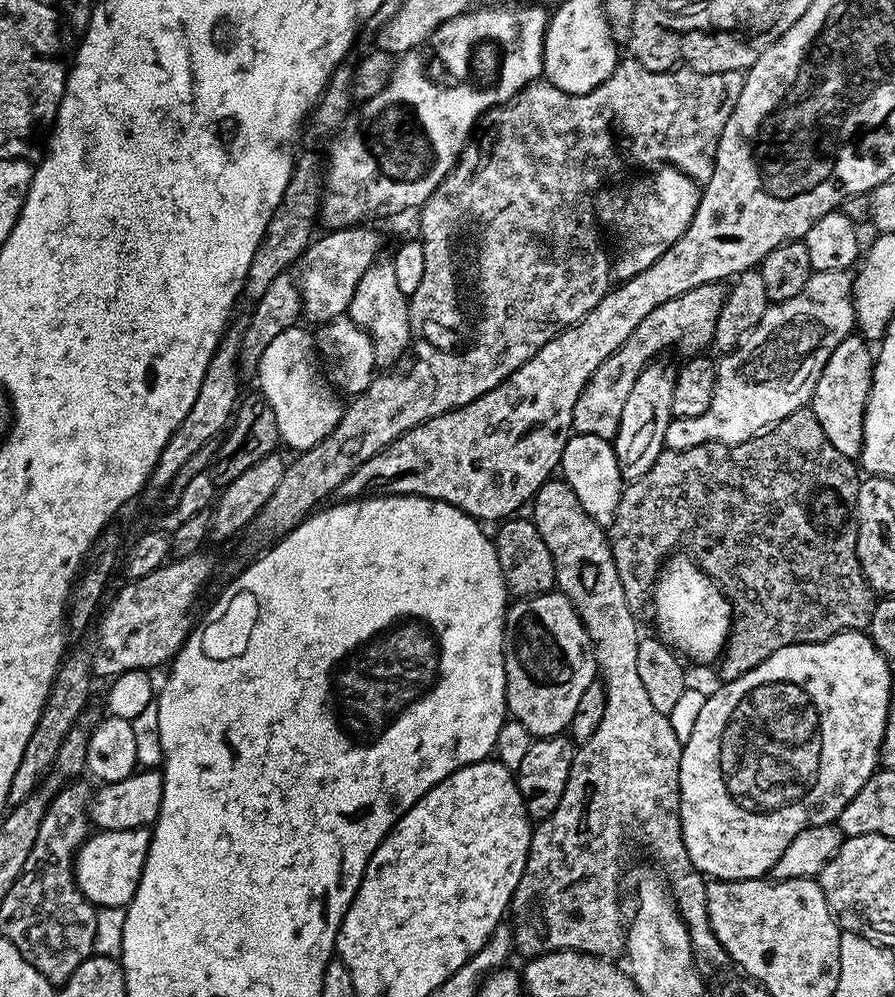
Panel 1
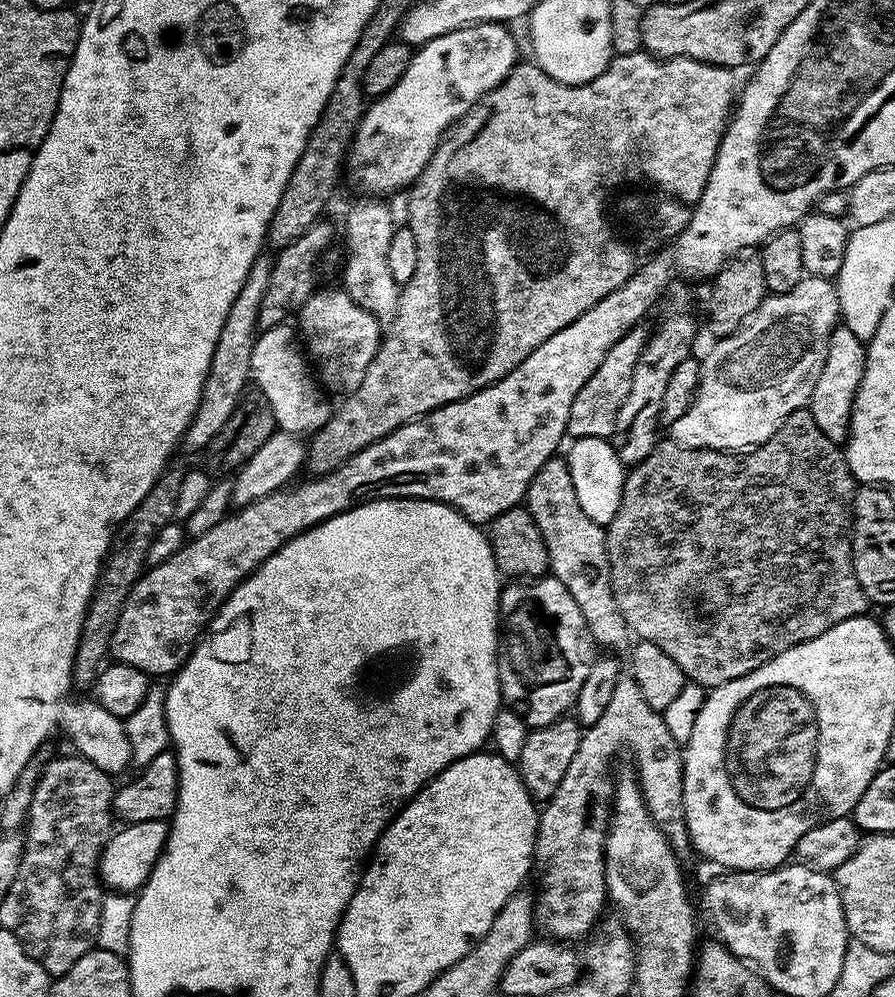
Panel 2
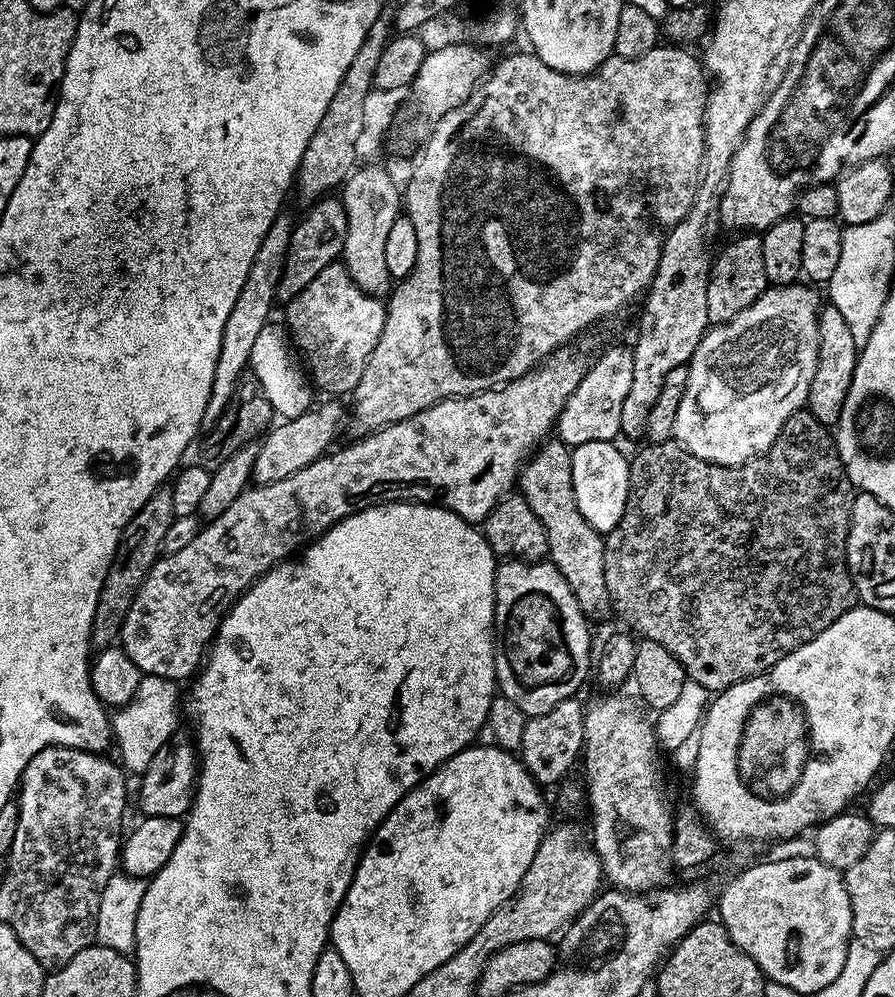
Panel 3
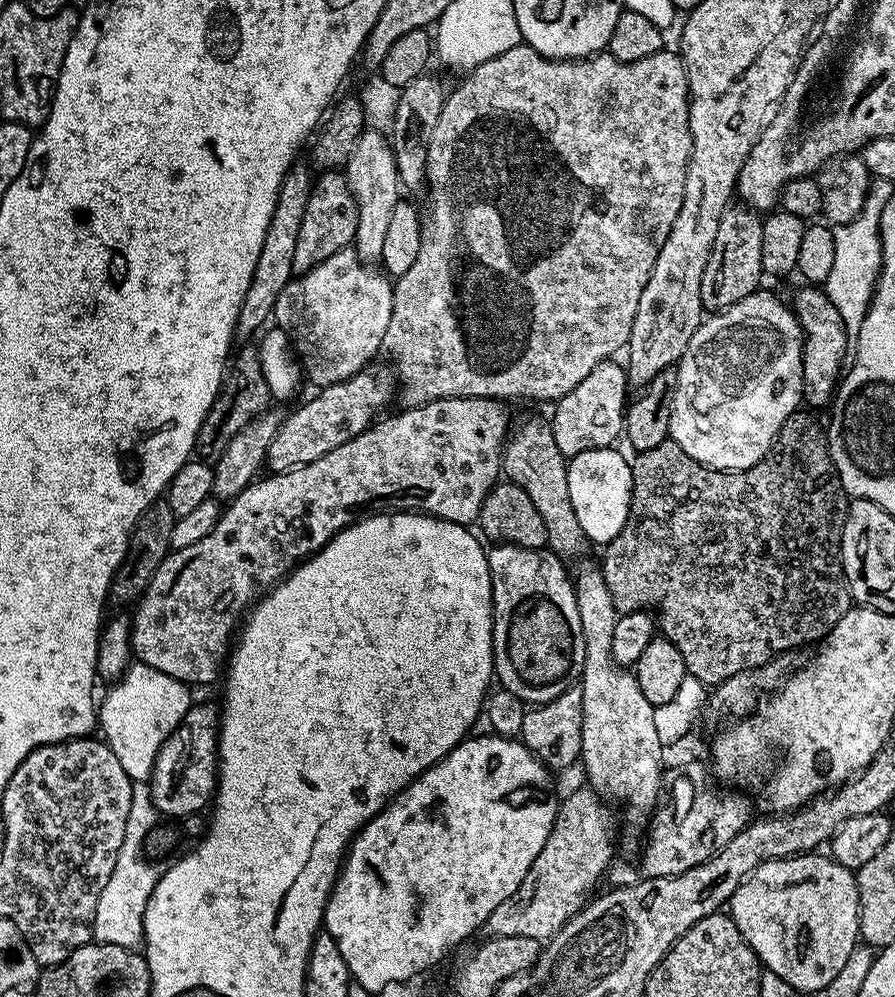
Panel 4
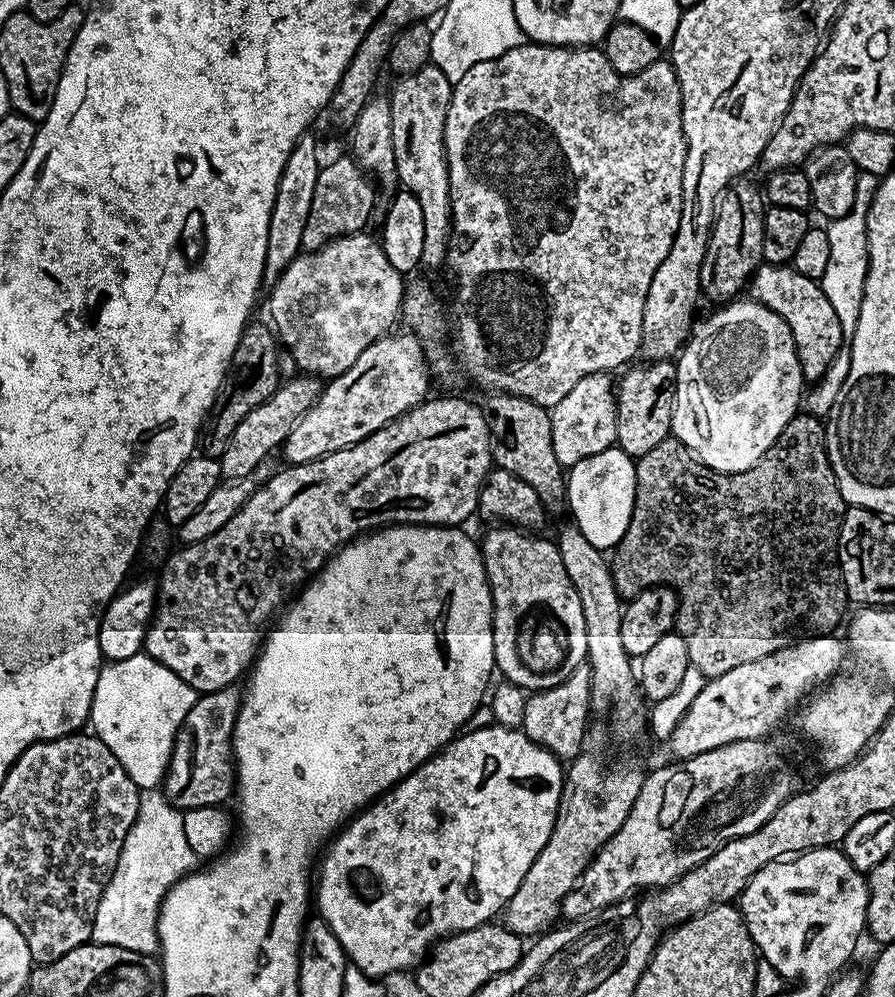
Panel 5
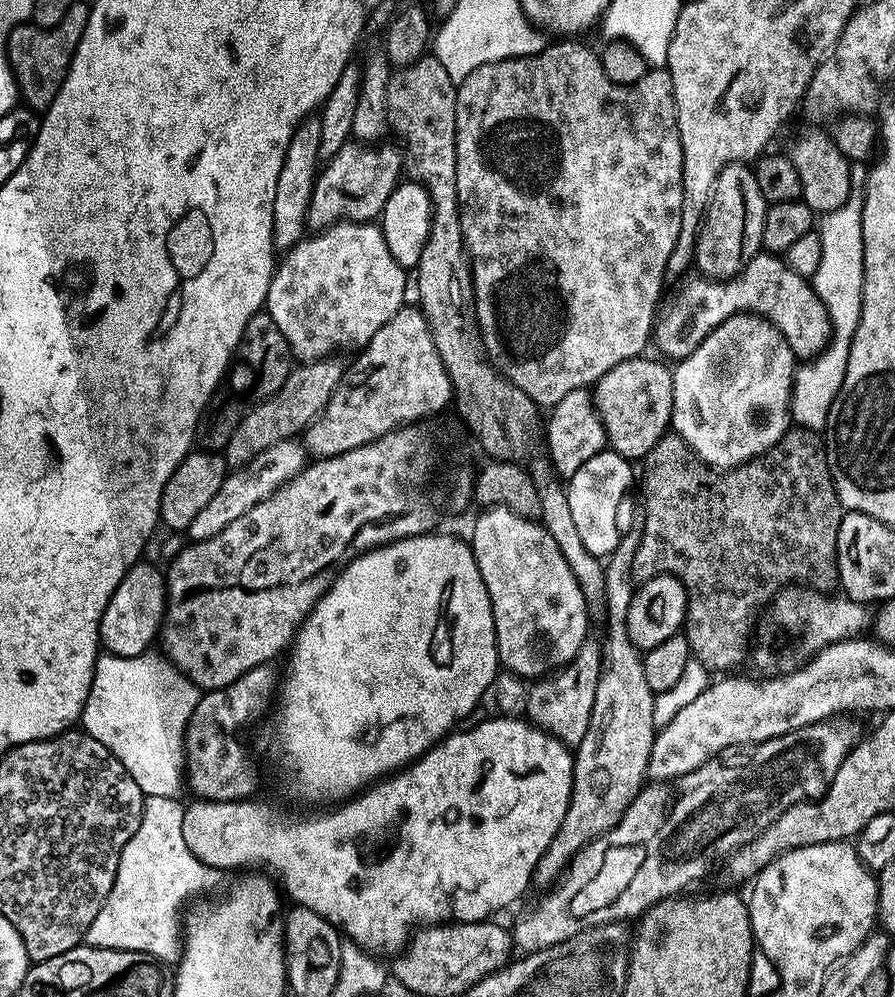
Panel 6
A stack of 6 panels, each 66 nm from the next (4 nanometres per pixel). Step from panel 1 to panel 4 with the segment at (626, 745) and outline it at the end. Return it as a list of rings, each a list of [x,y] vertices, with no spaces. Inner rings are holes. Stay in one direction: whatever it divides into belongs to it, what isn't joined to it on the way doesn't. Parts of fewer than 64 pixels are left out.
[[[532,416],[511,429],[502,449],[502,472],[511,483],[522,486],[522,490],[526,490],[526,495],[533,500],[542,522],[546,522],[547,547],[561,558],[583,557],[584,547],[589,547],[590,541],[582,526],[578,526],[574,506],[570,506],[568,460],[562,450],[558,450],[554,430],[545,417],[543,420],[540,416]]]

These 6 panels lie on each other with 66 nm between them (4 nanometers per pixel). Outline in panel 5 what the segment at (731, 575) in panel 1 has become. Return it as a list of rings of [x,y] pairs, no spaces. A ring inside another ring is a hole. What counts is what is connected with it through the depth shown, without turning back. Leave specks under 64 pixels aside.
[[[798,414],[778,434],[774,446],[762,454],[762,458],[750,470],[741,472],[715,472],[700,463],[692,451],[680,440],[669,438],[658,442],[654,450],[636,460],[636,501],[630,518],[630,526],[626,534],[616,545],[610,556],[610,567],[614,586],[625,601],[633,600],[646,588],[667,586],[676,594],[676,626],[675,632],[686,642],[686,650],[690,653],[691,667],[702,670],[705,678],[721,676],[726,670],[734,670],[734,666],[743,666],[746,662],[758,662],[758,658],[766,658],[779,648],[789,643],[788,631],[795,624],[801,624],[808,634],[832,634],[845,619],[844,611],[850,608],[848,591],[840,573],[840,527],[844,521],[846,505],[838,490],[838,482],[834,470],[830,466],[828,446],[824,442],[825,425],[811,414]]]

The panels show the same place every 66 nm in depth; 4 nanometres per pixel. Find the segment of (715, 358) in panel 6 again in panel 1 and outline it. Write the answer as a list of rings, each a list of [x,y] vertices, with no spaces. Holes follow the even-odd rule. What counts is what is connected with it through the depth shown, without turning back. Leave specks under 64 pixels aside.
[[[847,271],[813,272],[812,277],[802,286],[794,298],[769,303],[762,318],[745,334],[734,348],[727,349],[721,360],[715,361],[716,381],[710,406],[697,416],[673,418],[666,426],[665,449],[673,448],[681,452],[703,444],[741,444],[751,436],[772,427],[782,418],[794,414],[805,407],[814,394],[814,386],[830,358],[834,346],[856,328],[856,311],[852,305],[852,286],[854,280]]]

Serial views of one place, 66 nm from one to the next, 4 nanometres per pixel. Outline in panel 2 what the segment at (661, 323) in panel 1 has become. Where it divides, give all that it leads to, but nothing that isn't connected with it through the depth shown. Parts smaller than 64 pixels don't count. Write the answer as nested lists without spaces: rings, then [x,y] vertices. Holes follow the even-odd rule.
[[[643,327],[629,328],[627,334],[620,338],[617,344],[612,345],[609,352],[604,353],[602,366],[594,370],[585,384],[581,384],[578,394],[570,406],[570,422],[566,426],[569,437],[581,440],[582,438],[602,438],[608,440],[616,431],[616,415],[626,402],[626,394],[630,394],[630,378],[634,374],[636,360],[646,343],[646,332]]]

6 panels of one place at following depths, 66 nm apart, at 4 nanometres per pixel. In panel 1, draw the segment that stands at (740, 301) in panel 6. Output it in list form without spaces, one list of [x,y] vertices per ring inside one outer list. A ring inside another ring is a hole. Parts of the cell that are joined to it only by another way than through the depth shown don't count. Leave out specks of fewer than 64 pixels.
[[[859,334],[850,335],[838,342],[838,346],[834,346],[834,354],[830,354],[814,386],[814,394],[810,401],[810,410],[814,418],[818,418],[818,426],[822,426],[822,434],[830,438],[834,450],[846,454],[846,458],[853,461],[860,455],[864,407],[872,385],[874,352],[868,348],[871,348],[869,341]]]

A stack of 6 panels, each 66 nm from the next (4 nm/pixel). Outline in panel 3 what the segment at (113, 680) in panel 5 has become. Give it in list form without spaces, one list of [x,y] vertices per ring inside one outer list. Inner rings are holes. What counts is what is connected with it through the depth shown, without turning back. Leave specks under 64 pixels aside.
[[[155,674],[145,675],[130,703],[125,704],[122,708],[115,709],[110,720],[112,740],[114,741],[114,748],[116,744],[117,750],[120,751],[119,763],[129,773],[132,771],[136,772],[135,774],[142,774],[146,770],[146,766],[150,766],[150,758],[154,758],[154,754],[158,754],[158,746],[166,743],[177,731],[176,719],[182,716],[182,692],[179,692],[176,688],[179,688],[177,681],[158,678]]]

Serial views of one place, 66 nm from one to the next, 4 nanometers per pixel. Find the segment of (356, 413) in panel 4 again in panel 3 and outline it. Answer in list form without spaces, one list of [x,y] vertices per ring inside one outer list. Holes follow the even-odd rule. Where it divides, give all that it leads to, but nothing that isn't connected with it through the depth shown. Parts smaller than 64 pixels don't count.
[[[340,402],[332,403],[336,404],[317,403],[306,414],[289,420],[281,419],[268,429],[258,447],[258,458],[254,458],[252,480],[257,485],[273,484],[282,478],[290,478],[290,474],[316,463],[320,456],[325,455],[337,443],[336,435],[340,431],[343,433],[346,428],[346,408]]]

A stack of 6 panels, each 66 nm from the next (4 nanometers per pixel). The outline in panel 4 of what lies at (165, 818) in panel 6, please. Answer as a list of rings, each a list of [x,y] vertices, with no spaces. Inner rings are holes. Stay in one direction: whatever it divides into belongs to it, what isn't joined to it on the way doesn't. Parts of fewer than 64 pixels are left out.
[[[147,780],[135,781],[130,798],[130,814],[126,818],[126,834],[122,838],[122,850],[114,862],[114,870],[106,887],[102,889],[102,894],[98,894],[98,910],[92,923],[92,938],[95,943],[133,950],[143,945],[146,906],[150,902],[150,894],[154,894],[154,886],[160,881],[161,874],[161,869],[151,864],[152,860],[145,852],[148,833],[157,824],[158,813]]]

